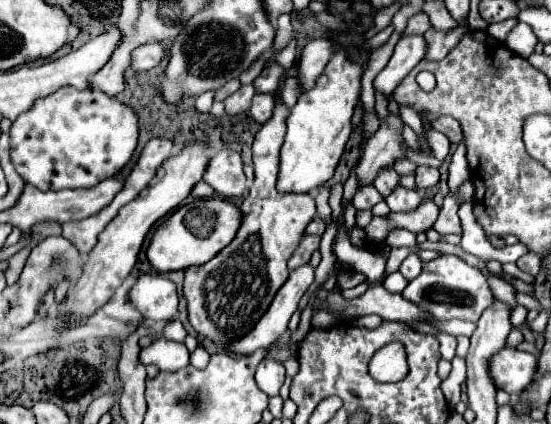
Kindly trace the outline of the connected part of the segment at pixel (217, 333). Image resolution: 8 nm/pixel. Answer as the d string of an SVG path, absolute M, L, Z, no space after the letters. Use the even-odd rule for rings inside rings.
M277 97L273 117L261 127L253 141L255 181L241 203L241 227L235 239L211 261L185 269L183 295L187 299L189 321L193 329L219 347L239 341L255 321L269 309L275 293L287 281L287 259L299 245L305 227L315 215L315 199L309 193L279 193L275 189L279 171L279 149L285 137L285 119L289 111Z

